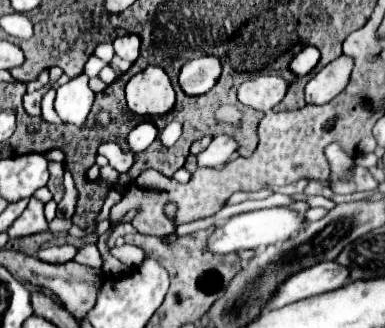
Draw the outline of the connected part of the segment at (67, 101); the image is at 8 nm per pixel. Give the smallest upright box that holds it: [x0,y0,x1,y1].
[54,73,94,127]

